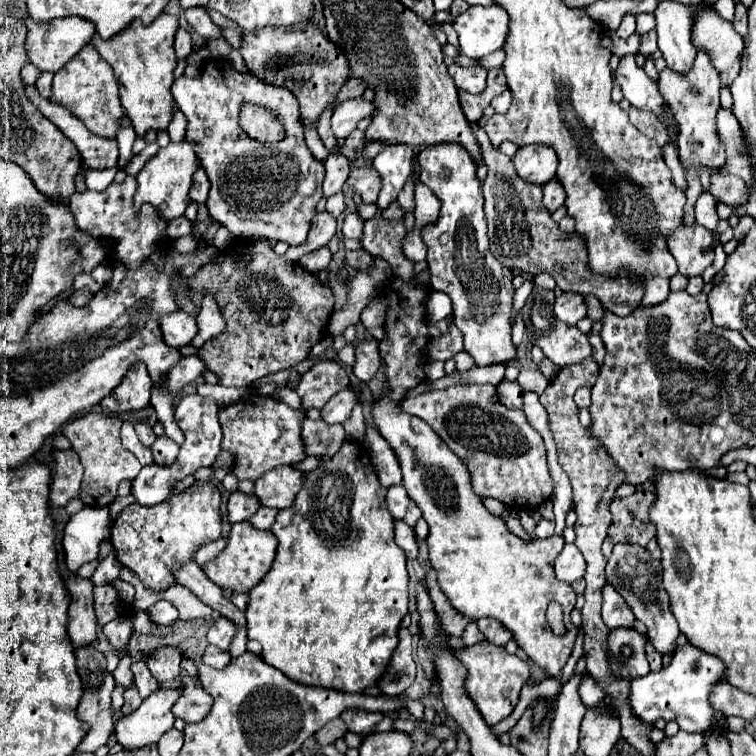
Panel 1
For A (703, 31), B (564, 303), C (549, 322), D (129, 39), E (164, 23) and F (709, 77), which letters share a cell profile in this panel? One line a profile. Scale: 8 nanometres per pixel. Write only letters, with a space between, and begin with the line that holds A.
A
B
C
D E
F

